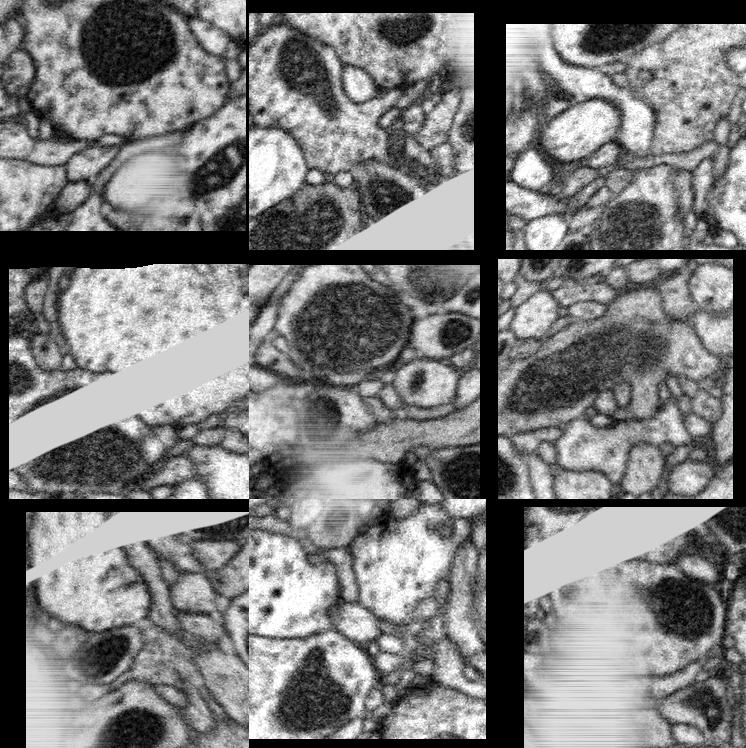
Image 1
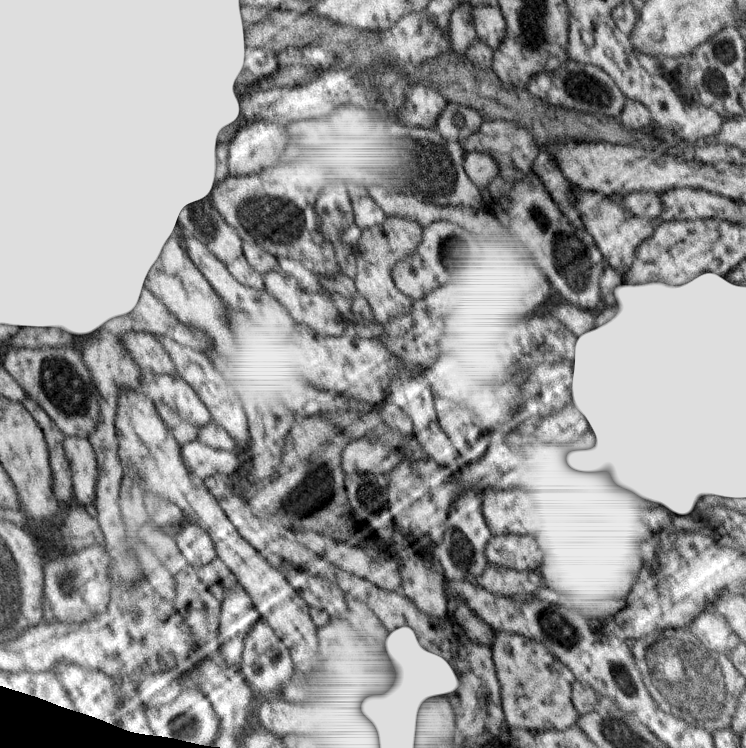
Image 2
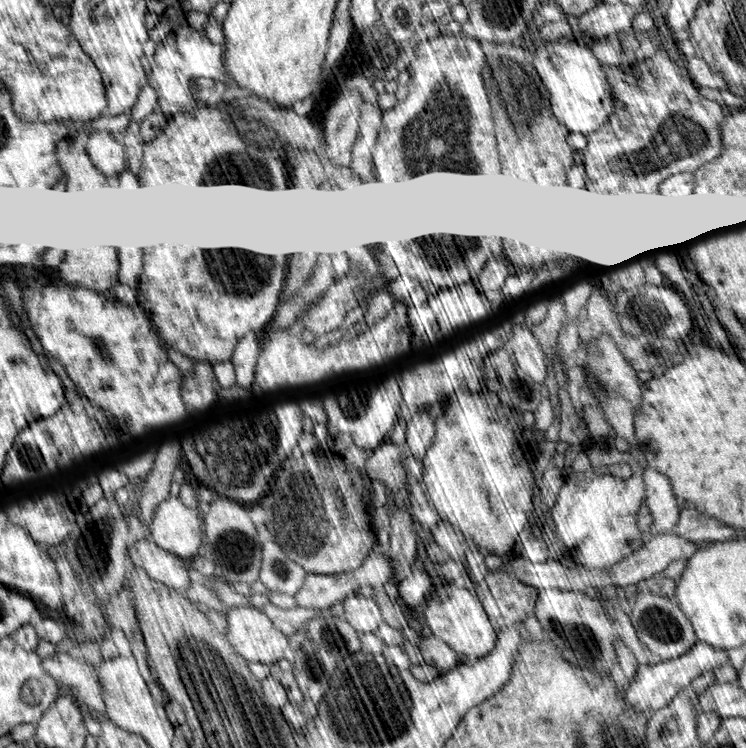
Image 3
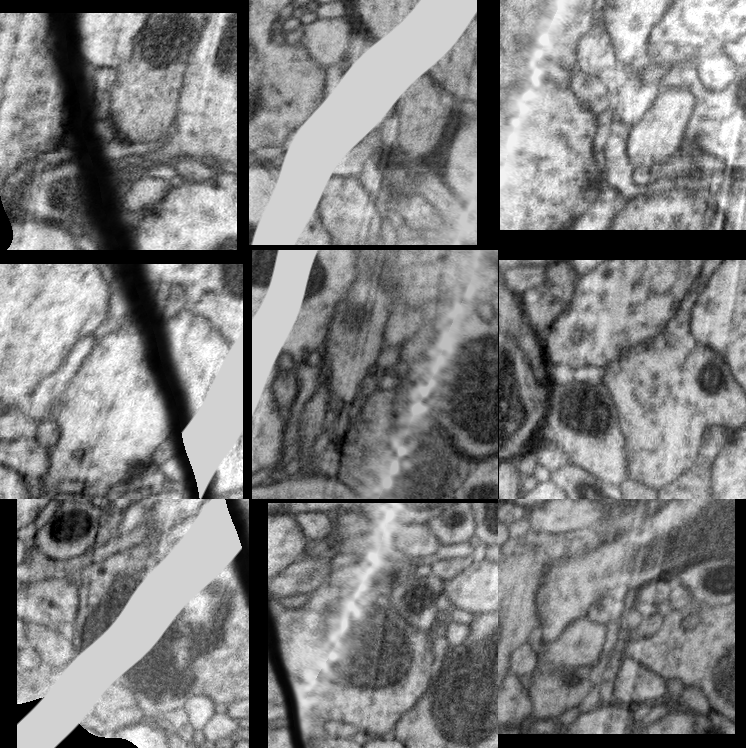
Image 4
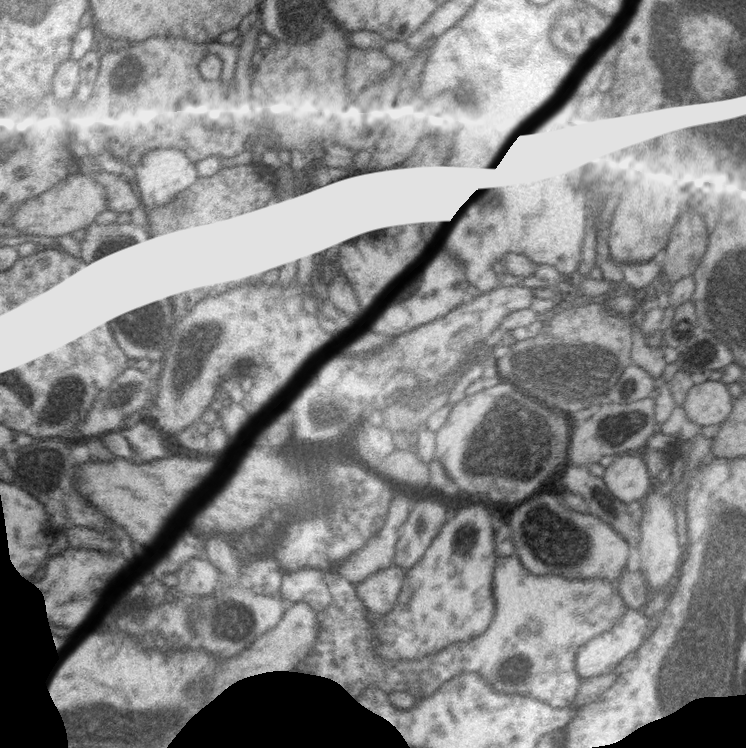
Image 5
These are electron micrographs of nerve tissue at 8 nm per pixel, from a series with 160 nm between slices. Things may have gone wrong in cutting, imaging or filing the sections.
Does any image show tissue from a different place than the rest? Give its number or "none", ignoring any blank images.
2

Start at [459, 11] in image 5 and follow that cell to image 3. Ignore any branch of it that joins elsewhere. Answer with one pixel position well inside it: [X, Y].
[660, 499]

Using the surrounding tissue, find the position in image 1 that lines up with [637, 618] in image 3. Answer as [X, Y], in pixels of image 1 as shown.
[102, 684]

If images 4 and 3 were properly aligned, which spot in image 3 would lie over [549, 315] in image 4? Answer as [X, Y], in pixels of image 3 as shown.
[187, 400]

